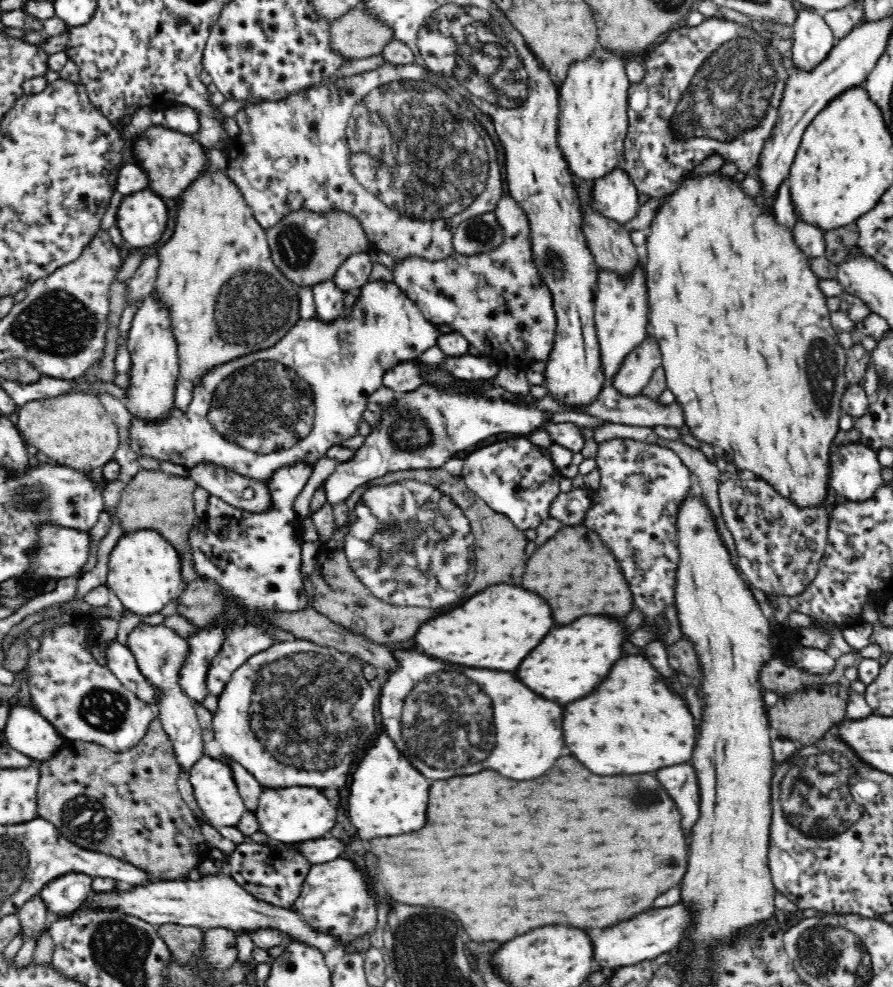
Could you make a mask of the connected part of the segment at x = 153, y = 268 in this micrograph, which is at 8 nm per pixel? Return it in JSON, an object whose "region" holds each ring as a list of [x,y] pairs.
{"region":[[[154,255],[144,258],[133,276],[125,281],[127,286],[127,304],[134,304],[143,300],[154,291],[158,269],[159,258]]]}

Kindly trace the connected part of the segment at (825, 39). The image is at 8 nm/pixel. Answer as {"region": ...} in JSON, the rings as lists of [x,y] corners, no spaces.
{"region":[[[802,4],[802,7],[796,10],[796,20],[792,24],[794,30],[791,59],[793,69],[797,70],[814,70],[828,56],[828,53],[836,43],[836,38],[832,35],[832,30],[826,25],[823,17],[810,9]]]}

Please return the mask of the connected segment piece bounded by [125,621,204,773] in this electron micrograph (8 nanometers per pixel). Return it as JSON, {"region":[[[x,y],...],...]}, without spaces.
{"region":[[[141,621],[129,633],[125,645],[130,649],[132,656],[136,657],[140,673],[159,692],[156,704],[153,705],[157,718],[160,719],[162,727],[172,741],[178,764],[188,773],[194,762],[198,762],[198,759],[204,756],[204,741],[202,741],[202,728],[192,707],[193,701],[179,685],[179,672],[189,651],[187,639],[180,637],[163,624],[148,625]]]}

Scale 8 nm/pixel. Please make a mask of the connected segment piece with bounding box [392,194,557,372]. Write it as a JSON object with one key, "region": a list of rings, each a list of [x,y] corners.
{"region":[[[509,194],[498,201],[493,211],[498,224],[504,229],[504,242],[498,248],[470,256],[454,252],[448,258],[434,262],[419,256],[396,260],[392,269],[394,283],[418,306],[429,323],[448,325],[452,331],[462,334],[470,345],[478,348],[480,356],[500,363],[501,369],[526,372],[536,362],[547,362],[553,350],[557,318],[552,293],[533,261],[525,210]]]}

